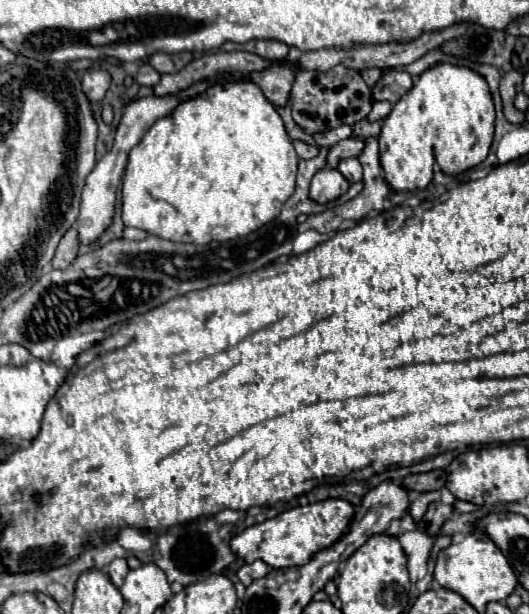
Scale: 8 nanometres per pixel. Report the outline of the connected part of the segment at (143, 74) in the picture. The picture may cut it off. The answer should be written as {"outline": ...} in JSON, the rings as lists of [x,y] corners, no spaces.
{"outline":[[[143,63],[141,67],[139,67],[139,71],[137,71],[137,83],[139,85],[149,85],[149,87],[155,87],[157,85],[157,81],[161,79],[161,75],[149,65],[149,63]]]}

